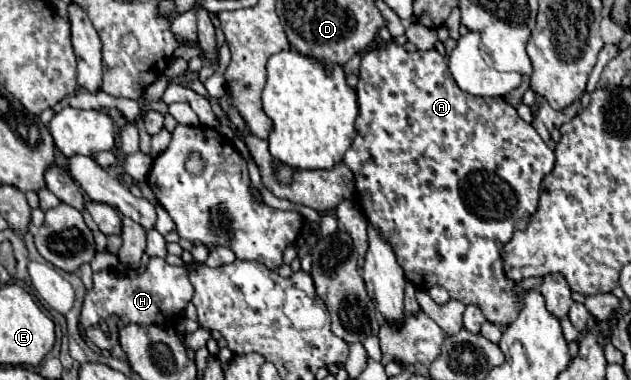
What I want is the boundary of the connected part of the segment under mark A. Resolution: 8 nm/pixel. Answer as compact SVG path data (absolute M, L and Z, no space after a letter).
M390 44L384 50L372 48L364 52L356 94L358 94L358 108L360 108L360 114L356 118L356 138L354 138L354 146L348 148L344 162L354 172L354 178L356 178L358 206L362 208L370 224L380 228L384 238L392 244L396 258L400 266L404 268L406 278L414 282L414 286L418 288L430 288L434 284L440 284L450 292L452 298L464 304L480 306L486 314L486 320L494 324L510 324L512 318L516 318L522 302L520 302L520 296L514 292L514 282L504 276L500 246L504 246L504 242L508 242L508 238L512 238L516 230L524 230L524 226L528 224L528 218L536 212L540 182L554 168L554 152L544 144L538 132L516 114L514 106L510 106L504 98L482 98L482 96L472 96L460 90L448 70L448 58L442 56L434 48L426 52L408 52L398 44Z

